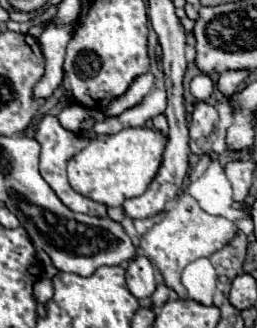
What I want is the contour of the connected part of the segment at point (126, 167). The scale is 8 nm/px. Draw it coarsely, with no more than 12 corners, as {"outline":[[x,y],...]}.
{"outline":[[166,137],[92,139],[68,161],[78,193],[108,207],[148,189]]}

